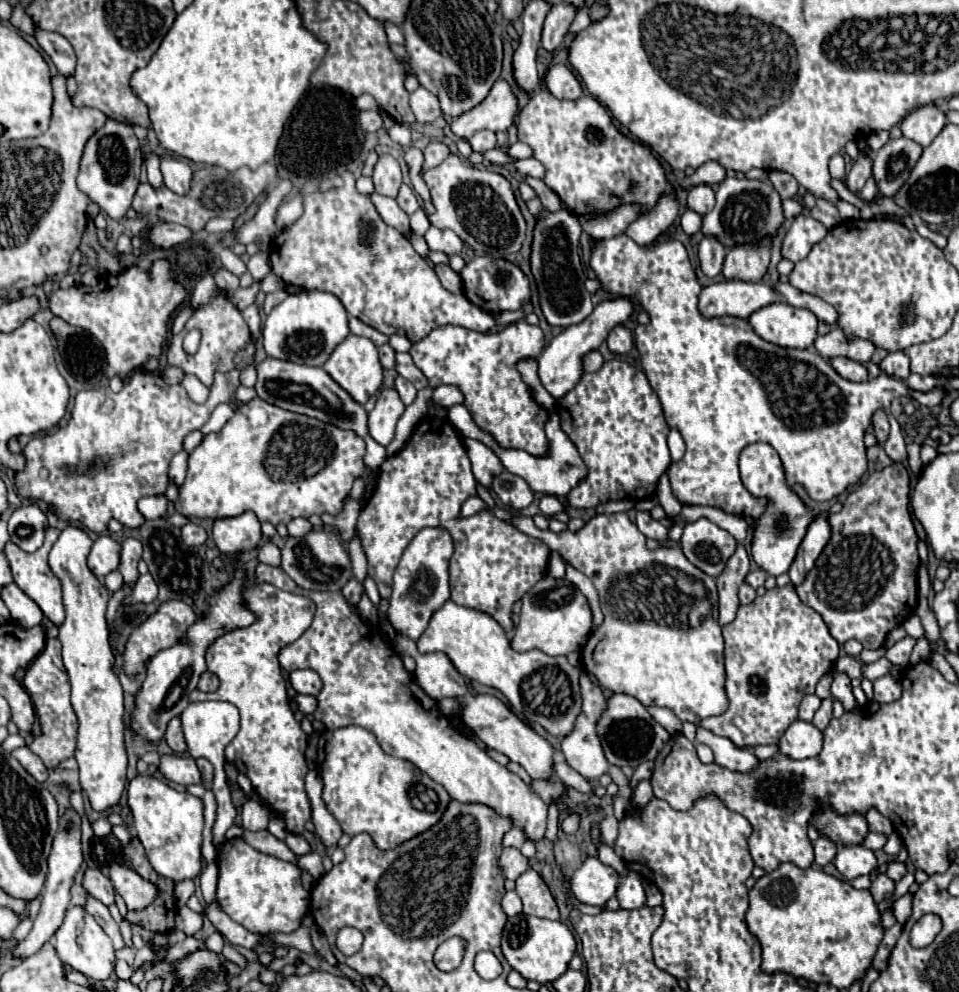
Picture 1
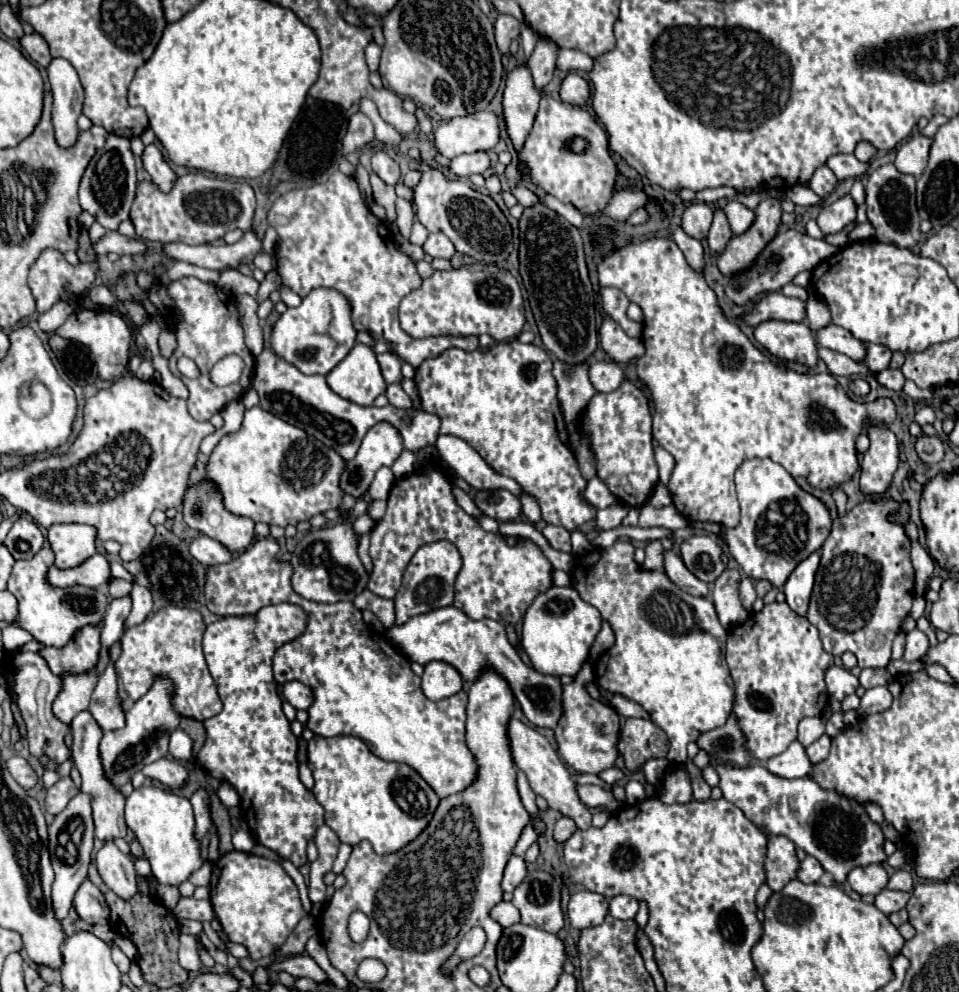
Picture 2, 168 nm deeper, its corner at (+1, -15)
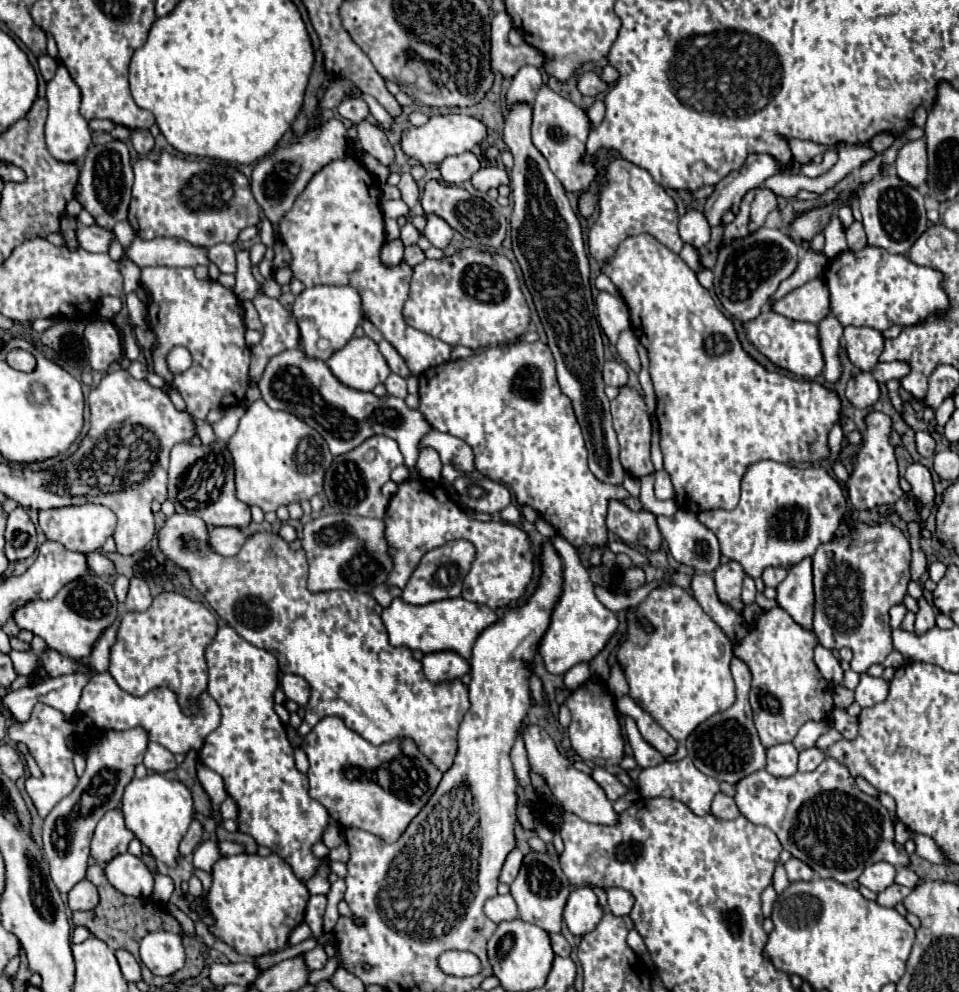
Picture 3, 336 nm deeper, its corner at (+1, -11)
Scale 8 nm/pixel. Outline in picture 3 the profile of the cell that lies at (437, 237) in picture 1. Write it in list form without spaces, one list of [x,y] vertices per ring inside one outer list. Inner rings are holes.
[[[426,214],[426,228],[422,232],[430,242],[432,246],[436,248],[446,248],[452,240],[452,234],[454,230],[450,228],[450,224],[446,220],[442,220],[440,216],[436,214]]]

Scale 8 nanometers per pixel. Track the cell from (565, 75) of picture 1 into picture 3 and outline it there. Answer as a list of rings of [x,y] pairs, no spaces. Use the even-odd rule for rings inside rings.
[[[584,72],[578,80],[578,88],[584,96],[598,96],[608,90],[608,84],[596,72]]]

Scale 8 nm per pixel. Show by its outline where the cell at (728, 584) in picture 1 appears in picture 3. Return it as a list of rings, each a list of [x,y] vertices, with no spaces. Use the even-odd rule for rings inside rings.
[[[728,562],[724,566],[718,566],[714,572],[714,582],[716,582],[716,592],[720,600],[726,604],[732,604],[736,612],[742,612],[744,604],[740,600],[740,588],[744,580],[744,570],[738,562]]]

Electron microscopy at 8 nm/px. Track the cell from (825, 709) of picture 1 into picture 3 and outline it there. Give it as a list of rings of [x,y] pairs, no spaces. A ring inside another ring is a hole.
[[[808,748],[804,752],[800,752],[800,760],[798,760],[798,772],[814,772],[820,764],[820,760],[824,760],[824,752],[820,748]]]

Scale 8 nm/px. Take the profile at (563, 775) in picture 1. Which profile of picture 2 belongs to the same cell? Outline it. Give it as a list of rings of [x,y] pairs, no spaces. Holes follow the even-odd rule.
[[[576,784],[576,792],[580,796],[580,800],[588,806],[588,808],[596,808],[596,806],[606,806],[610,812],[614,812],[618,808],[618,802],[614,800],[614,796],[598,786],[592,784]]]

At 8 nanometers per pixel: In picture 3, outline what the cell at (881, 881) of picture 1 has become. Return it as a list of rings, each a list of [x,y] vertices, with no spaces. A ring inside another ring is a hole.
[[[892,884],[888,886],[884,892],[878,894],[878,904],[880,906],[886,906],[886,908],[894,908],[898,902],[902,902],[906,896],[910,894],[910,888],[906,886],[900,886],[900,884]]]

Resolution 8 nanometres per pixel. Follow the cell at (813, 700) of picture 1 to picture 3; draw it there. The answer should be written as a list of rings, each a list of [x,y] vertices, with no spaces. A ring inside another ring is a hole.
[[[808,722],[808,724],[804,724],[804,726],[800,728],[800,732],[798,732],[796,738],[792,740],[792,744],[794,744],[794,748],[796,748],[798,752],[802,752],[802,750],[806,750],[806,748],[812,748],[812,746],[816,744],[818,736],[824,734],[826,730],[828,730],[828,722]]]

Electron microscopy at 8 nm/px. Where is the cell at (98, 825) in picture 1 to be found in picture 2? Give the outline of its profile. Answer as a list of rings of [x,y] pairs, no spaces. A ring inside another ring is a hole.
[[[112,840],[104,842],[104,846],[96,852],[96,868],[104,884],[122,900],[130,900],[138,892],[132,856],[122,854]]]

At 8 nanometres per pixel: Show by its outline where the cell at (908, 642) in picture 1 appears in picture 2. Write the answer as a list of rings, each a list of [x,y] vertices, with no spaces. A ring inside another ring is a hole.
[[[914,628],[908,636],[906,636],[906,650],[902,660],[906,662],[916,662],[920,660],[924,654],[928,652],[928,638],[924,632],[920,632],[918,628]]]

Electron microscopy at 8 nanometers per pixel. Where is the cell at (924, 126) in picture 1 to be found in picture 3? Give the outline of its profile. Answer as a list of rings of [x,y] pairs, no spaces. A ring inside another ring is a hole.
[[[924,138],[906,142],[896,156],[896,174],[912,188],[922,188],[928,176],[927,148]]]

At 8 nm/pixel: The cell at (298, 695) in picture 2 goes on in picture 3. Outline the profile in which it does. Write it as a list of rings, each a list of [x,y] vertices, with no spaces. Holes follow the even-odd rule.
[[[284,674],[282,678],[282,690],[288,700],[294,700],[300,706],[306,706],[310,698],[310,686],[302,676],[296,674]]]

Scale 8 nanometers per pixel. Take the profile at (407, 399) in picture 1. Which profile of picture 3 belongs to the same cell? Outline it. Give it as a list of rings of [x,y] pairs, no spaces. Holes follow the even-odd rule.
[[[390,374],[388,378],[386,378],[386,390],[388,390],[388,394],[392,394],[392,396],[396,396],[396,398],[406,398],[406,380],[402,378],[402,376],[398,376],[398,374]]]

